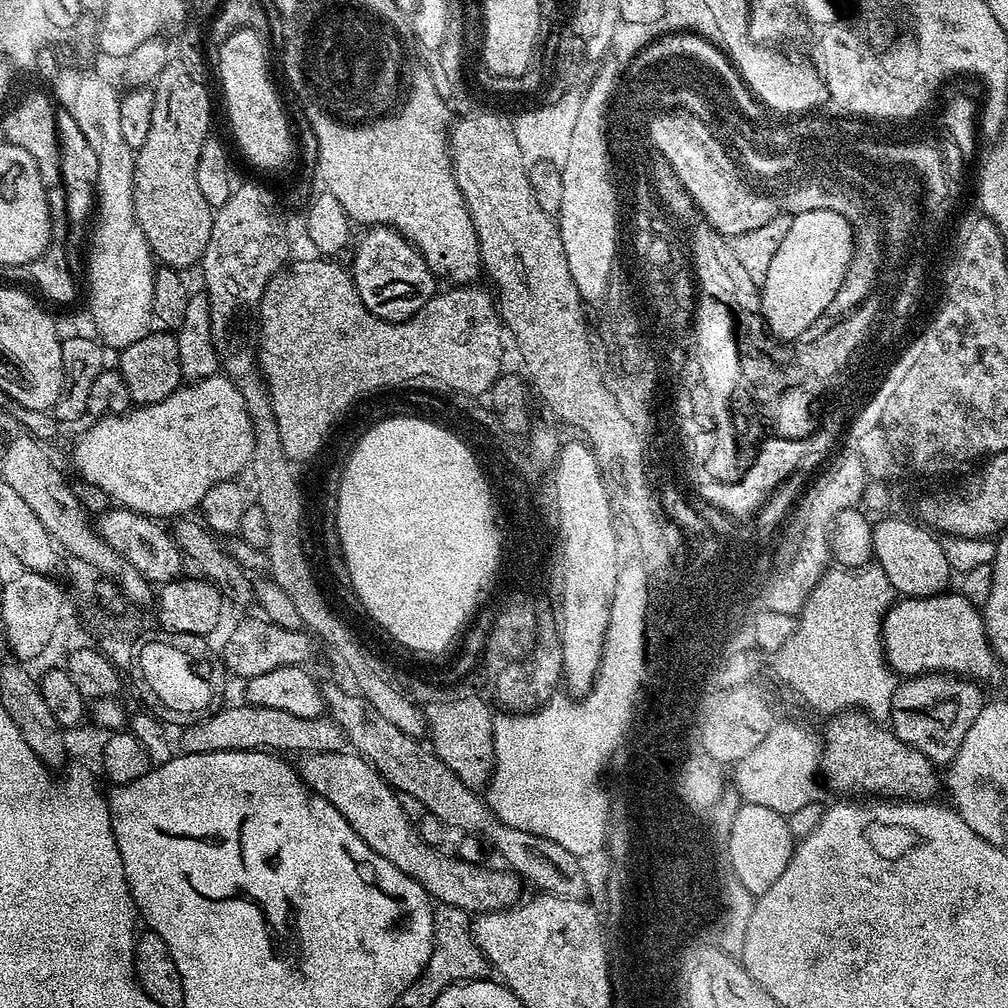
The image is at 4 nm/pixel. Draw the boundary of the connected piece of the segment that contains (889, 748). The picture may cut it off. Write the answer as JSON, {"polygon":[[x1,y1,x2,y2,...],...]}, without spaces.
{"polygon":[[849,710,841,712,827,721,822,731,822,747,820,750,820,770,822,780,844,798,895,798,897,800,914,800,928,802,936,791,941,791,942,780,936,777,937,765,933,764,912,746,906,746,892,733,891,727,881,726,866,712]]}

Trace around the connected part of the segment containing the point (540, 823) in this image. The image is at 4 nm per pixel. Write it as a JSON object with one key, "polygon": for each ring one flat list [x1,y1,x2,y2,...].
{"polygon":[[554,694,550,699,541,704,535,712,522,712,519,714,500,714,495,717,492,729,494,730,494,758,496,765,492,767,492,779,488,782,486,789,486,803,491,808,495,819,506,826,517,827,518,830,529,831,530,834,541,835,542,838,559,840,561,844,568,845,572,851,588,852,600,844,601,833,604,833,604,796,597,787,597,773,600,773,601,763,617,741,620,740,620,732,625,731,628,716,600,716,600,696,587,696,573,698,571,695,560,696]]}

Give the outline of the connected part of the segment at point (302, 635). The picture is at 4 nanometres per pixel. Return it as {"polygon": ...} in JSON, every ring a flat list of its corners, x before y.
{"polygon":[[257,616,240,621,231,630,224,644,224,652,222,651,222,663,231,675,233,672,247,681,284,665,300,666,313,663,312,648,322,648,320,639,313,633,282,628,262,616]]}

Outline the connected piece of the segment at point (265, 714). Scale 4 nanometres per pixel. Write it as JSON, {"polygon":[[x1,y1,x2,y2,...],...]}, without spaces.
{"polygon":[[246,702,241,705,228,706,189,723,190,726,180,738,181,749,190,753,267,750,273,754,288,754,284,752,311,754,345,751,346,740,341,728,327,715,318,718,298,718,286,710,254,707]]}

